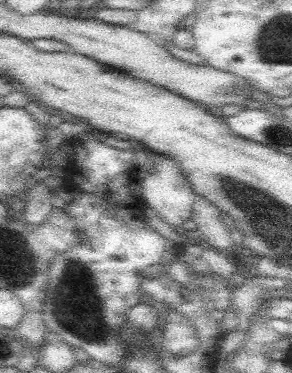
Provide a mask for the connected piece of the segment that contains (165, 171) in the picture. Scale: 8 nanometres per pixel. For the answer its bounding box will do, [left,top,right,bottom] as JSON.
[139,154,198,229]

